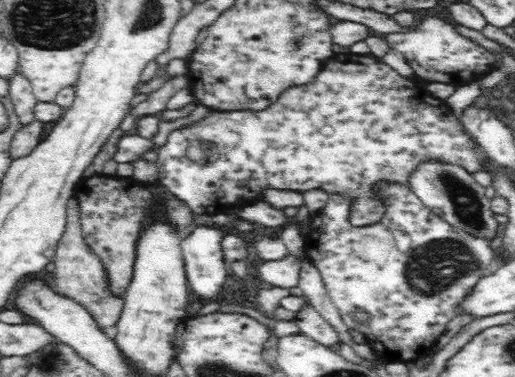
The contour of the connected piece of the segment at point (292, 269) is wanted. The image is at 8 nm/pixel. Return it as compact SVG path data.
M292 255L280 259L280 261L272 261L262 263L260 265L259 276L264 283L274 285L273 287L296 287L299 285L301 261Z

